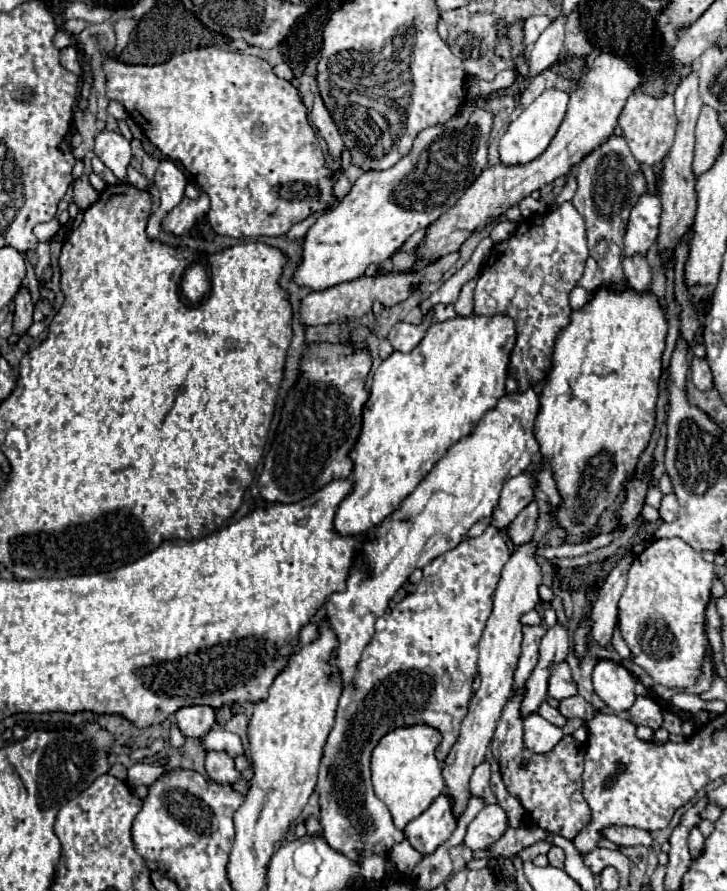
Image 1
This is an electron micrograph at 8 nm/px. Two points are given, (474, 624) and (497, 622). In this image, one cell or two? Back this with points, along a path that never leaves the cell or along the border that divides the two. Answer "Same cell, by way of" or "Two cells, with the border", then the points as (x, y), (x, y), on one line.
Two cells, with the border (479, 674), (477, 668), (477, 646), (480, 642), (481, 634), (484, 632), (486, 621), (492, 612), (494, 593), (504, 568)

